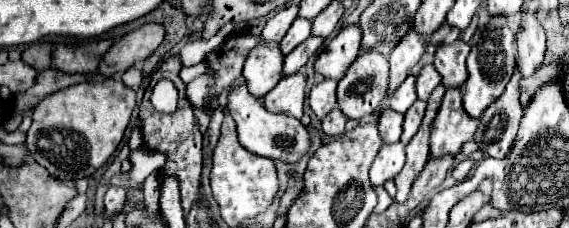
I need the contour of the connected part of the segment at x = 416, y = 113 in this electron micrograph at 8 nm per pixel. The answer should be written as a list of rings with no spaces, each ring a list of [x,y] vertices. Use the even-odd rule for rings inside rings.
[[[416,100],[408,108],[408,112],[404,114],[404,132],[402,132],[402,138],[400,138],[402,144],[408,144],[412,140],[412,136],[418,132],[422,116],[424,116],[424,110],[426,110],[426,102],[424,100]]]

